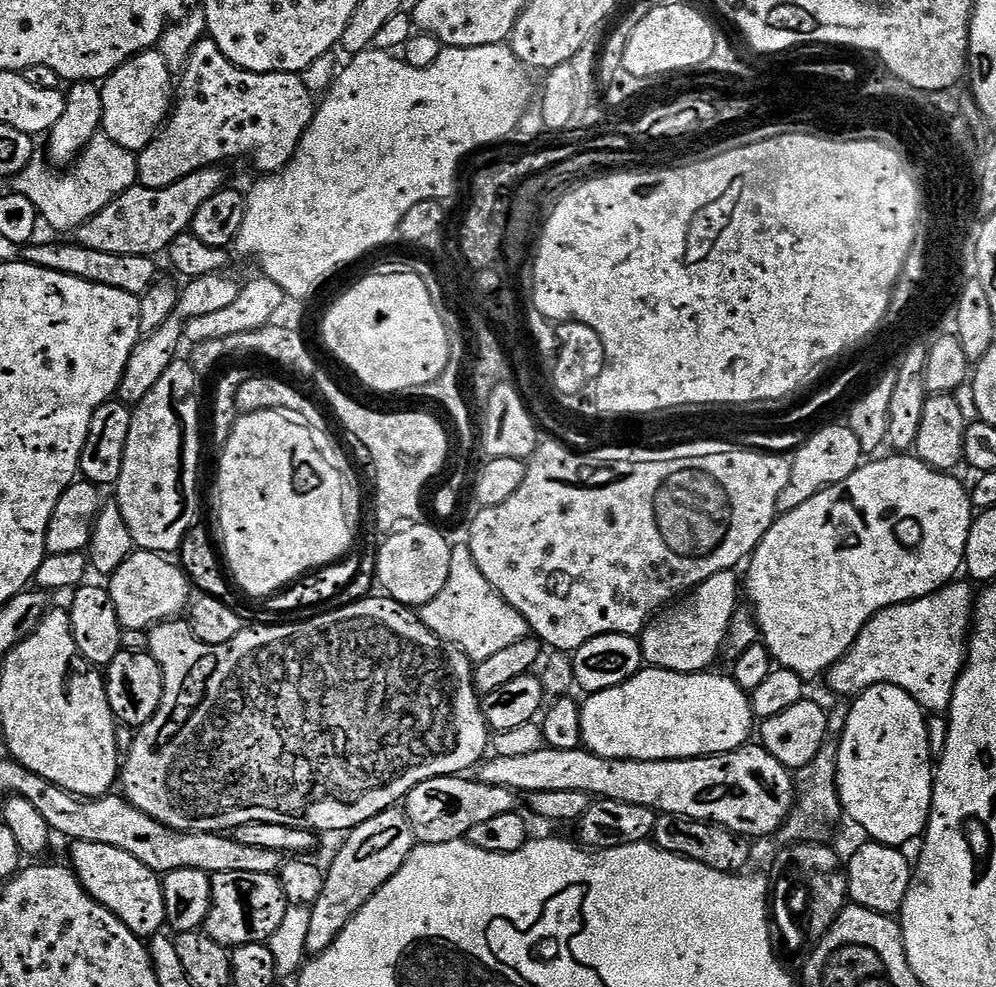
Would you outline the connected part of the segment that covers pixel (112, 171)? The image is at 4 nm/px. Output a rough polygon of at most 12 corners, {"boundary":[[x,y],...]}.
{"boundary":[[101,134],[59,174],[33,158],[11,191],[71,233],[137,183],[137,153]]}

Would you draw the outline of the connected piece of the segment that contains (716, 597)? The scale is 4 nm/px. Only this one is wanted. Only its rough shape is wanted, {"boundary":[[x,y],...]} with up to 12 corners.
{"boundary":[[714,574],[641,633],[645,663],[702,672],[721,655],[742,584]]}

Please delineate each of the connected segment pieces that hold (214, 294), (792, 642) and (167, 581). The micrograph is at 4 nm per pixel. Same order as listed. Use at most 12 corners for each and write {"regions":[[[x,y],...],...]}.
{"regions":[[[229,274],[188,280],[175,318],[134,346],[119,399],[135,406],[154,390],[182,344],[185,322],[234,303]],[[914,454],[773,522],[746,600],[823,677],[961,571],[969,489]],[[133,551],[106,587],[120,626],[151,630],[190,604],[159,552]]]}

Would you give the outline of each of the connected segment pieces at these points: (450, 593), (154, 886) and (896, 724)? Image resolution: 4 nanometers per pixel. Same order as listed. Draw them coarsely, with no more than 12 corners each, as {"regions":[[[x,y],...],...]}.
{"regions":[[[464,542],[418,615],[473,662],[530,632]],[[75,842],[70,867],[138,937],[165,927],[162,880],[134,854]],[[906,690],[851,701],[843,815],[903,849],[932,813],[928,716]]]}

